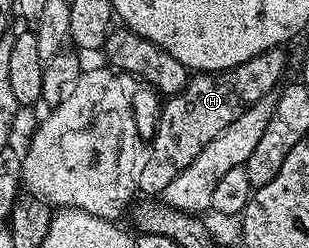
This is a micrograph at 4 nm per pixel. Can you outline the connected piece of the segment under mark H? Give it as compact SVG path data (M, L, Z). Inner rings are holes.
M284 48L268 49L255 55L255 59L247 59L247 63L239 63L239 67L234 69L224 69L218 73L194 72L187 87L164 102L157 130L153 133L153 145L151 141L147 149L143 175L139 175L138 190L142 194L145 192L145 195L164 194L179 171L186 169L195 155L199 155L199 151L203 151L203 147L207 147L207 143L223 131L223 127L235 123L235 119L259 103L259 99L270 96L282 84L285 52Z

